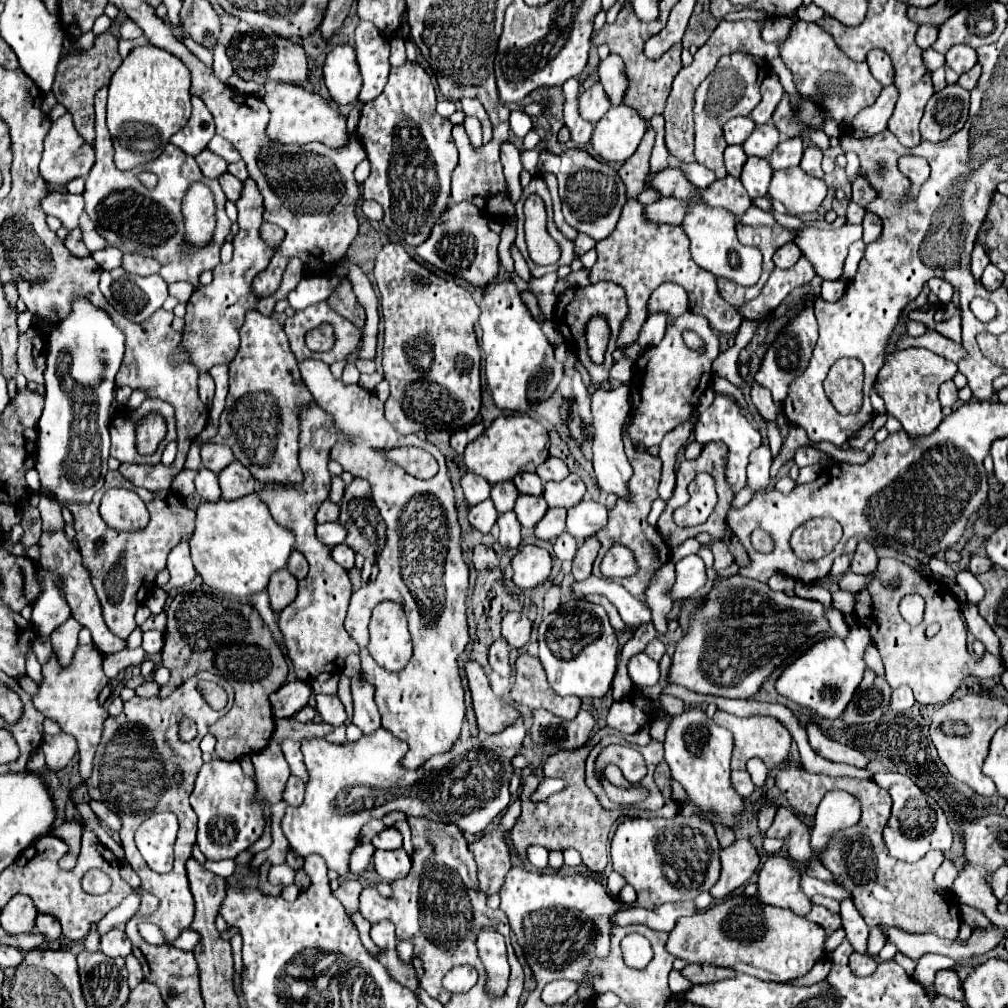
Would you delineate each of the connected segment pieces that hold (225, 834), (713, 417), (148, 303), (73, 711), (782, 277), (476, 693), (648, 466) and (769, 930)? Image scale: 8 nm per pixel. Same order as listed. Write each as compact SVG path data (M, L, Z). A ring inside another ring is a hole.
M211 759L209 763L203 763L189 799L191 807L199 817L197 843L207 859L233 859L237 853L245 851L251 843L261 837L265 823L263 819L259 819L259 815L255 815L255 811L251 811L253 789L253 779L245 777L237 761Z
M715 395L713 403L709 405L709 409L705 409L693 429L693 437L697 443L711 443L711 441L721 441L727 445L729 453L727 453L727 467L725 467L725 481L729 485L729 489L733 493L741 491L745 487L745 467L747 467L747 457L753 449L757 449L763 439L759 435L759 431L741 415L741 409L737 407L733 397L727 395Z
M123 267L101 271L99 289L109 305L131 321L145 321L169 297L167 283L159 275L131 275Z
M79 645L73 655L73 661L67 667L59 663L59 657L55 653L51 653L49 661L41 665L41 671L43 671L43 679L39 683L37 693L33 695L33 705L39 713L57 721L61 731L75 737L79 755L81 755L79 773L83 779L87 779L93 767L91 761L93 761L95 747L99 745L99 739L101 739L103 721L107 719L107 711L97 703L99 691L109 681L101 667L101 653L97 651L95 645Z
M801 256L791 269L779 269L775 267L773 273L769 275L763 291L759 297L743 303L737 307L737 311L743 317L759 317L761 313L771 313L787 295L793 287L799 287L803 283L809 283L815 277L813 267Z
M475 661L465 663L465 677L467 677L471 699L473 699L477 727L481 733L487 733L487 735L499 733L519 717L519 713L515 709L505 707L493 695L489 681L479 663L475 663Z
M627 433L623 435L623 439L625 439L627 459L629 459L629 463L633 467L633 477L629 479L629 485L627 485L627 497L617 500L615 509L609 511L609 523L597 533L597 539L601 541L601 549L599 549L599 555L595 559L595 563L593 563L593 575L601 575L599 563L601 563L603 555L607 553L607 549L611 545L621 543L621 545L631 547L631 551L637 557L637 563L639 563L639 573L635 577L631 577L631 579L621 579L621 585L635 599L639 599L641 603L647 603L645 591L649 587L649 581L653 579L653 575L657 573L657 569L669 561L669 547L667 547L663 535L659 533L657 527L653 527L653 525L647 523L652 503L657 499L657 485L659 485L659 479L661 479L661 459L659 457L643 459L645 451L641 447L637 447L635 443L631 443L631 439L627 437Z
M737 893L733 899L729 897L721 905L699 911L693 917L679 917L669 933L665 949L685 963L731 967L763 981L787 983L795 977L807 975L811 967L823 959L823 943L825 931L817 923L797 917L787 909L767 907L755 897L745 899Z

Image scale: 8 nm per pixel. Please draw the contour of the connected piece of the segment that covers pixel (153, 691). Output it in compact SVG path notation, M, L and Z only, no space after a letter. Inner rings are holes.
M145 681L135 689L137 697L155 697L159 693L159 685L155 685L153 681Z

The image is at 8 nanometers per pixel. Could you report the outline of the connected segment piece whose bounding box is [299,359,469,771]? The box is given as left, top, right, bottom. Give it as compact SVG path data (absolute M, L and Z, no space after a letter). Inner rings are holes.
M303 359L299 361L299 371L313 395L313 401L331 415L333 427L347 439L345 443L339 441L331 447L331 459L339 461L343 469L355 477L371 483L375 507L387 523L387 545L377 557L379 575L371 585L363 585L353 593L345 629L361 647L361 675L375 685L375 703L383 719L381 725L409 745L401 765L415 771L433 755L445 753L455 745L465 717L465 691L457 669L457 657L469 641L465 617L469 567L461 557L461 529L457 523L457 509L453 501L453 487L447 477L445 457L429 441L395 431L383 417L383 403L377 395L359 385L345 385L343 381L333 379L327 363ZM399 445L427 449L439 463L437 475L425 481L411 477L399 465L387 463L375 453L375 449ZM387 599L403 607L413 639L413 657L405 669L397 673L383 671L367 651L367 625L373 607Z

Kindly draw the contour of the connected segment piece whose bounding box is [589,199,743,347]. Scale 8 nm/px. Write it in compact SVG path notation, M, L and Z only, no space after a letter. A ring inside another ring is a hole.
M629 199L623 205L615 231L607 239L597 243L597 263L593 265L593 269L589 273L591 283L613 281L613 283L619 283L627 293L631 317L623 325L617 347L633 343L637 339L637 333L647 319L647 299L649 299L651 291L655 291L661 283L669 283L669 281L681 285L687 291L691 313L705 317L713 331L727 333L727 335L735 333L739 329L743 317L719 295L717 283L715 283L717 277L711 275L709 271L705 271L703 267L699 267L691 259L687 235L683 235L683 229L679 225L643 223L641 213L643 213L643 207L635 199Z

